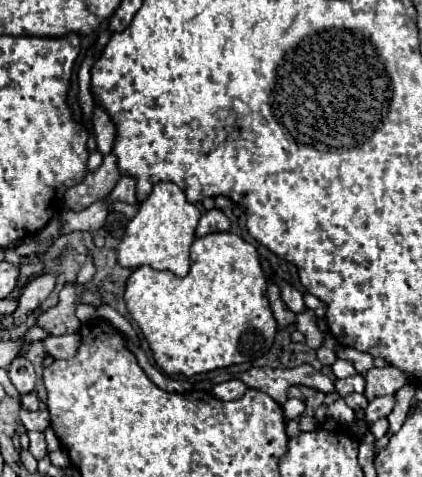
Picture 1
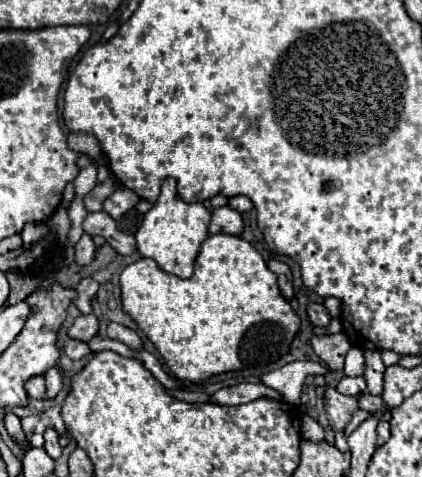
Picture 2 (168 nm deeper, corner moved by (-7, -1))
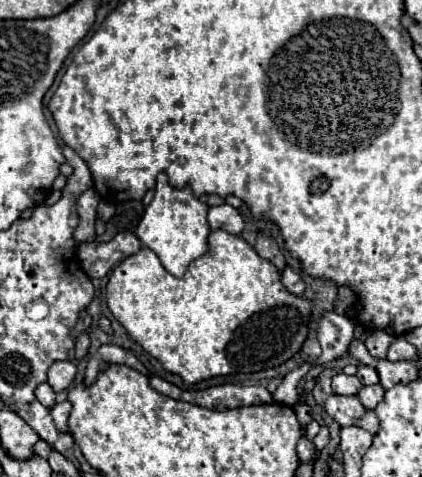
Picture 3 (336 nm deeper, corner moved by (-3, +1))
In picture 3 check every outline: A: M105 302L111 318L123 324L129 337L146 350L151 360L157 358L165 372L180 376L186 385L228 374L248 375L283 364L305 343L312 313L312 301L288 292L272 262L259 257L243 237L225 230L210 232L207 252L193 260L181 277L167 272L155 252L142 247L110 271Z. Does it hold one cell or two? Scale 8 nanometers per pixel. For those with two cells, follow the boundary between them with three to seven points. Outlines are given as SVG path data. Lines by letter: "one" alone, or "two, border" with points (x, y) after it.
A: one

